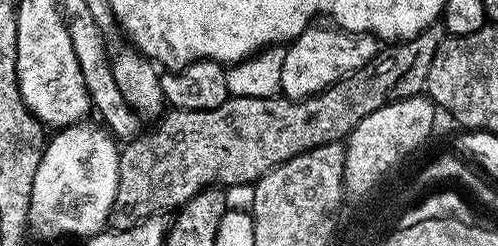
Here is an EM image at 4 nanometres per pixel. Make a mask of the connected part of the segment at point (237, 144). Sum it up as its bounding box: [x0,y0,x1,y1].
[109,23,447,230]

